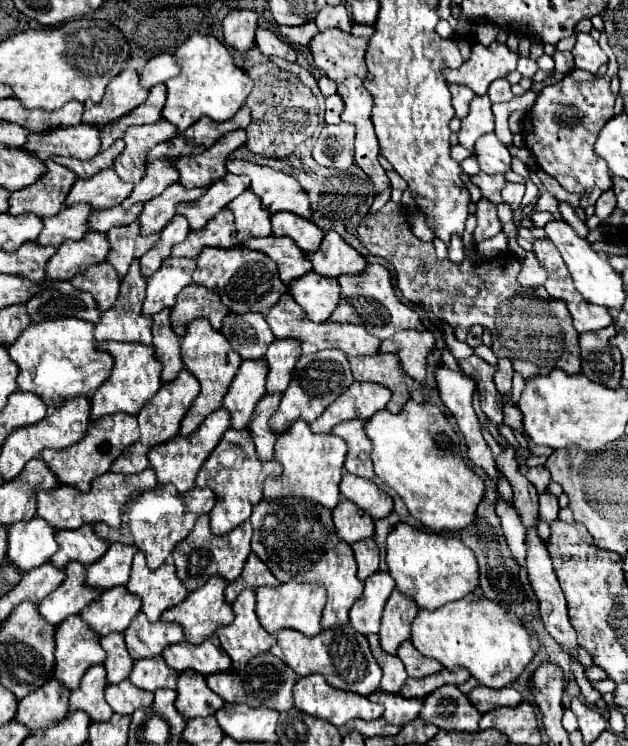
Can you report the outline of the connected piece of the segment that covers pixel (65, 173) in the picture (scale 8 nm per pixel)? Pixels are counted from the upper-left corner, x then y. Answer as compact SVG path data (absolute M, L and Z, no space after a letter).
M54 160L44 162L46 176L40 176L36 184L30 184L14 194L10 194L10 214L26 214L32 212L40 218L54 216L62 210L64 198L70 192L76 176L68 168L56 164Z

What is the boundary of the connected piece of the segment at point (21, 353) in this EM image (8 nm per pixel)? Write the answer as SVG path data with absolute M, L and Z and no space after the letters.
M78 318L46 320L40 324L30 324L16 342L8 348L10 358L18 364L18 390L34 392L44 400L48 410L60 408L64 402L76 396L92 396L104 380L108 380L112 370L112 358L106 352L96 350L94 324Z

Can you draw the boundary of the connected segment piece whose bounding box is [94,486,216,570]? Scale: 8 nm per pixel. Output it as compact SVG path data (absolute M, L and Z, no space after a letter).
M156 486L154 490L142 492L140 496L136 496L136 500L130 500L126 504L120 528L108 528L108 524L94 524L94 532L96 536L100 536L102 540L110 544L120 542L120 544L136 546L138 550L144 552L148 560L148 568L156 570L158 566L166 562L174 546L192 532L194 522L202 514L210 514L214 502L216 502L216 496L208 488L192 488L184 494L178 494L174 486Z

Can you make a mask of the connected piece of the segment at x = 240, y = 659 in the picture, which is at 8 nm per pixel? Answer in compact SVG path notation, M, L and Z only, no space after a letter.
M244 590L232 604L232 610L236 614L234 622L216 630L220 646L232 658L234 670L244 668L250 658L268 652L276 644L276 640L260 626L254 606L254 590Z

